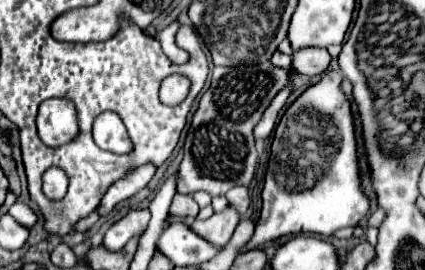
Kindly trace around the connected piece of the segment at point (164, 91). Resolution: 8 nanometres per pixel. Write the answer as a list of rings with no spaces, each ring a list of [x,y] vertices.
[[[170,75],[162,81],[162,87],[160,87],[160,99],[166,103],[166,105],[178,105],[184,101],[184,97],[188,95],[190,91],[190,81],[182,75]]]

